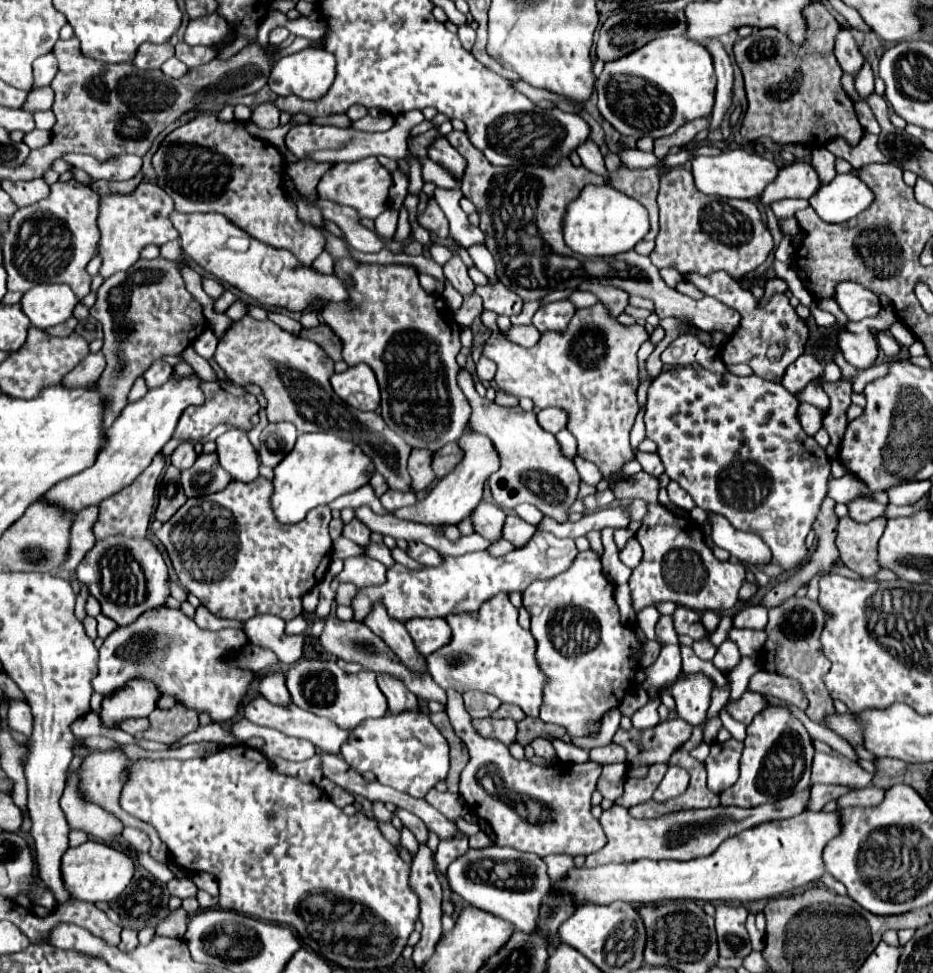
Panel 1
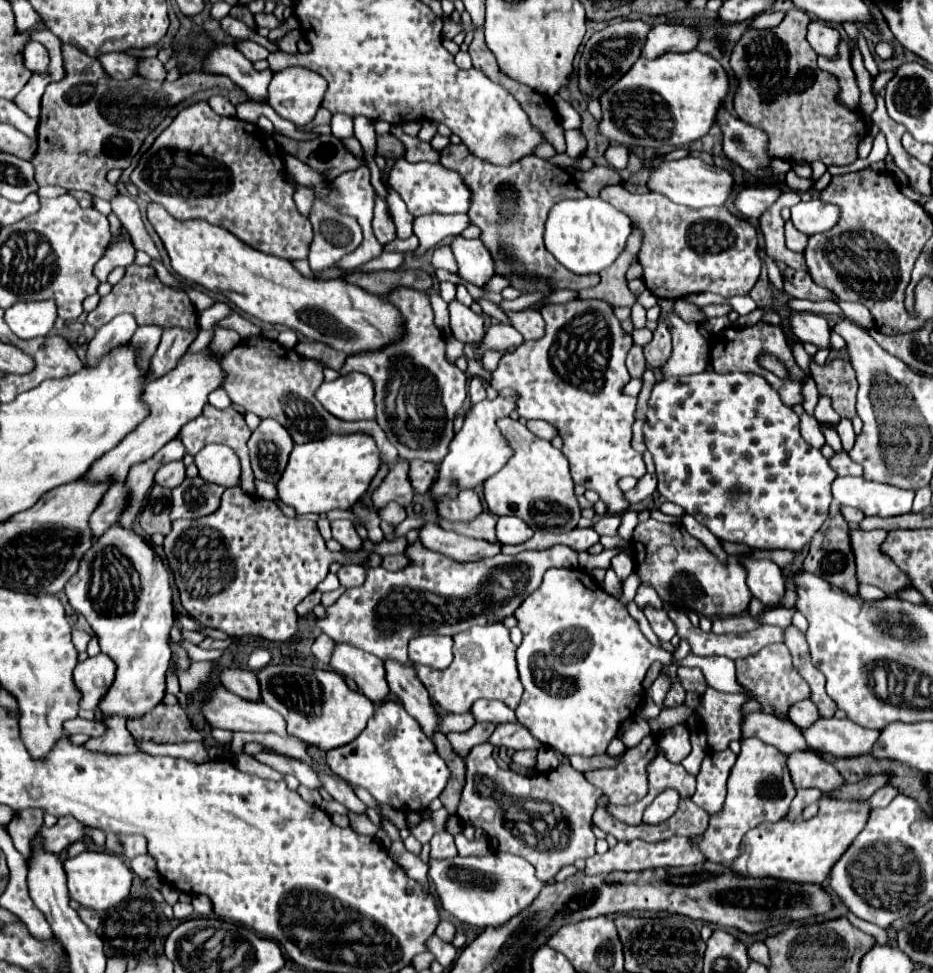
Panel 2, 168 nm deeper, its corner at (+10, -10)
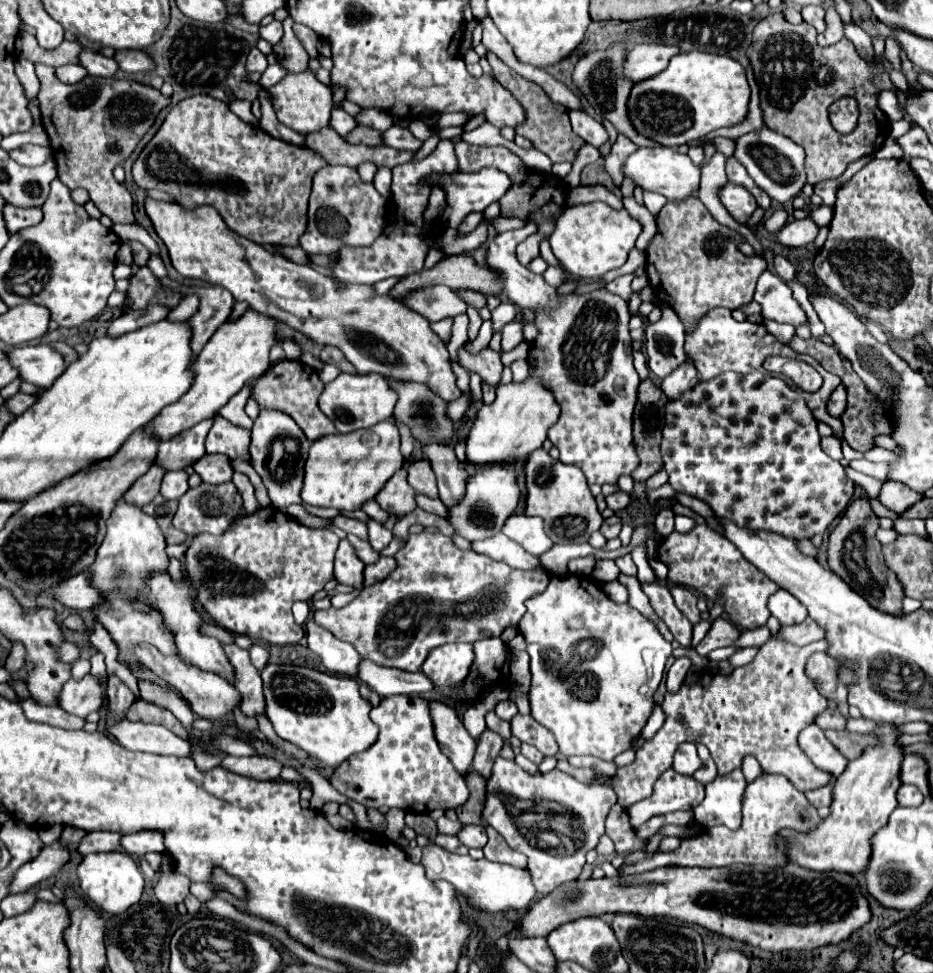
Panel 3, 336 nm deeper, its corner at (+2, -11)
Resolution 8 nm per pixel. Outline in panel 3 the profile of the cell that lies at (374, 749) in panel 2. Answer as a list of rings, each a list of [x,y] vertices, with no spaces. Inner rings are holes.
[[[392,695],[392,697],[382,697],[380,705],[372,709],[372,719],[380,727],[378,739],[368,751],[362,751],[360,755],[348,757],[344,763],[340,763],[332,777],[330,783],[346,797],[362,803],[368,809],[376,807],[396,807],[402,811],[412,811],[412,813],[430,813],[434,809],[456,809],[468,799],[468,787],[462,779],[462,775],[452,767],[452,763],[442,755],[434,731],[432,731],[432,721],[428,715],[428,699],[420,695]]]

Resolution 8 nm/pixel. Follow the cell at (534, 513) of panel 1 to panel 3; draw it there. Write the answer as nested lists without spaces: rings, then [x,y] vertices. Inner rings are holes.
[[[512,515],[502,525],[502,533],[522,545],[528,553],[540,555],[552,547],[552,541],[542,529],[540,517],[526,517],[526,515]]]

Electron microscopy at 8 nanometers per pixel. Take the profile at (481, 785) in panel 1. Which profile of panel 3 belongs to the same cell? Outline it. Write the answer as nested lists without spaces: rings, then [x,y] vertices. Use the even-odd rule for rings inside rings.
[[[496,757],[492,775],[486,781],[482,819],[490,823],[514,851],[528,857],[536,891],[546,895],[560,883],[580,875],[586,853],[594,849],[604,835],[604,821],[614,803],[616,793],[608,785],[584,785],[560,769],[528,775],[514,761]]]

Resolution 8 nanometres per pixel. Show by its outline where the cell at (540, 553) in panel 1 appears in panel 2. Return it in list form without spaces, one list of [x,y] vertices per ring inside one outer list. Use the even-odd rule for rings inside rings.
[[[420,540],[406,546],[406,554],[410,560],[410,566],[398,572],[378,568],[368,568],[366,582],[360,588],[346,590],[336,604],[326,608],[324,618],[314,616],[316,626],[320,632],[330,636],[336,642],[348,642],[364,652],[370,652],[382,660],[396,660],[400,664],[408,662],[408,642],[416,636],[424,634],[444,634],[454,636],[460,634],[472,626],[486,626],[492,622],[502,622],[504,618],[512,616],[512,612],[528,598],[542,582],[542,576],[548,568],[578,568],[578,552],[574,552],[568,546],[552,546],[542,552],[520,552],[516,556],[492,556],[482,558],[478,562],[456,562],[440,552],[428,550]]]

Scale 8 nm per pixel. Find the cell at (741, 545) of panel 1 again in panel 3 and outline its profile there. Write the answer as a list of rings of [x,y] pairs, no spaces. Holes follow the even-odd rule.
[[[778,589],[770,599],[768,599],[768,609],[770,613],[782,623],[782,625],[792,625],[792,623],[802,623],[804,617],[808,617],[806,607],[790,595],[786,589]]]

